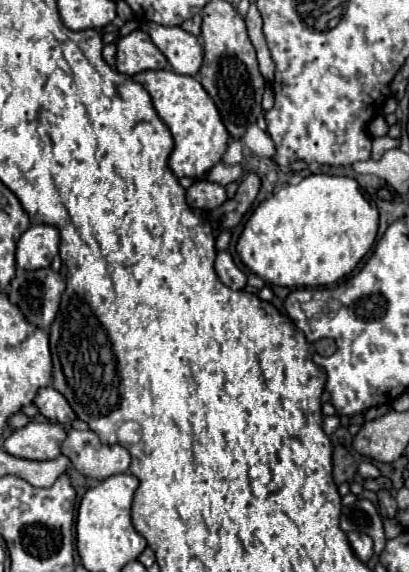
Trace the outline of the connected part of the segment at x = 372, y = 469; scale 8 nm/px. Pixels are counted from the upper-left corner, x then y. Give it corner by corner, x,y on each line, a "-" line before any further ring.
362,462
362,464
358,466
358,474
360,474
364,480
376,480
376,478
382,476
380,470
378,470
372,462

